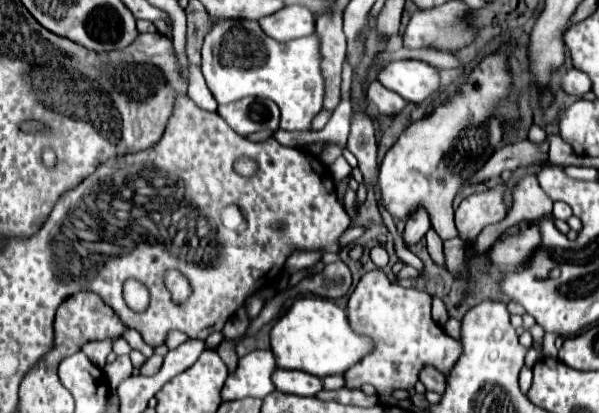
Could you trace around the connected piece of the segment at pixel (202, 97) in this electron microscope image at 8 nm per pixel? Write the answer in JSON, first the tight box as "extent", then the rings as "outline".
{"extent":[188,65,216,111],"outline":[[[195,65],[189,66],[188,69],[188,97],[206,111],[216,109],[216,101],[212,99],[212,93],[206,87],[206,81],[202,77],[201,69]]]}

